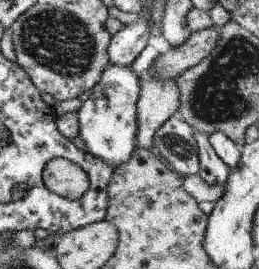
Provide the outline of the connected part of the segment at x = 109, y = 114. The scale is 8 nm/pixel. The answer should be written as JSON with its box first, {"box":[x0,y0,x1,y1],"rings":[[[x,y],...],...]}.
{"box":[77,65,140,168],"rings":[[[109,65],[93,87],[89,99],[77,111],[79,136],[86,145],[86,151],[96,159],[102,159],[106,165],[118,168],[132,157],[136,148],[136,113],[140,90],[140,77],[132,71],[131,66]]]}

